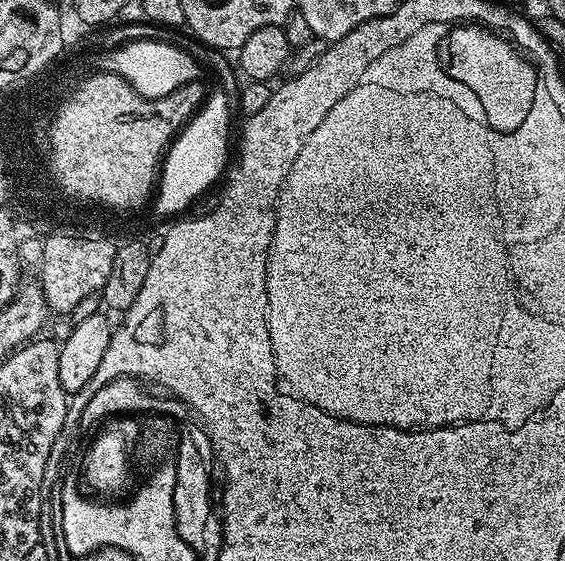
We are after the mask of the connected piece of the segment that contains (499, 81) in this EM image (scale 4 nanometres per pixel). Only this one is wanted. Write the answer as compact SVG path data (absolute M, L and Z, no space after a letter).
M461 22L455 26L453 34L453 72L469 72L463 76L471 76L471 84L479 84L479 104L481 110L486 110L491 122L497 122L497 126L507 126L505 122L504 108L508 106L513 111L513 124L509 118L509 128L519 124L523 114L535 106L535 94L537 92L536 67L529 63L524 56L513 47L500 33L492 32L474 22Z

